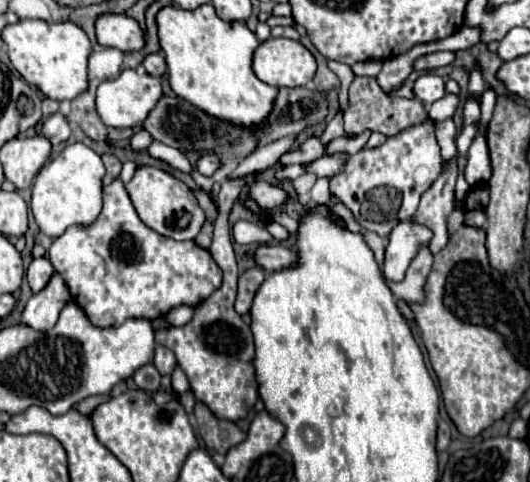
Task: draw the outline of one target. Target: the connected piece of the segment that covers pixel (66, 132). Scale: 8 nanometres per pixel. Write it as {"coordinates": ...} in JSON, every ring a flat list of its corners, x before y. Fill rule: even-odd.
{"coordinates":[[54,113,54,115,46,117,46,121,42,123,42,135,48,141,52,141,52,145,64,143,70,137,70,127,68,127,66,117,60,115,60,113]]}

